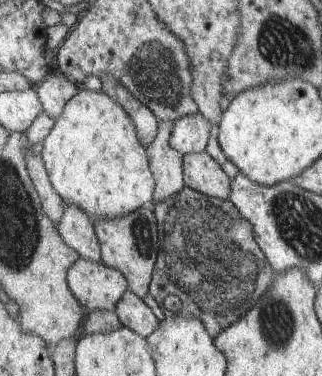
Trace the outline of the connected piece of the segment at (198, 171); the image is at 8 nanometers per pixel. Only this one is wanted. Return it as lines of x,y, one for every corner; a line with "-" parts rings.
209,152
184,155
184,180
206,195
223,200
231,196
233,180

